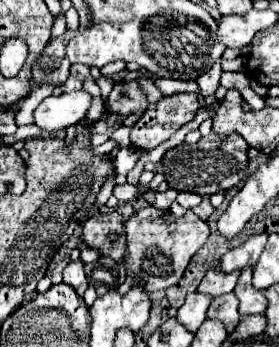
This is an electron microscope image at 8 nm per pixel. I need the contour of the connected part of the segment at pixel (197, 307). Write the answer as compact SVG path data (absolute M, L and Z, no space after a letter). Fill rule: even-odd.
M190 293L184 301L184 305L178 309L178 321L188 329L188 331L196 331L204 319L206 319L206 311L210 307L212 297L210 295L202 295L202 293Z

